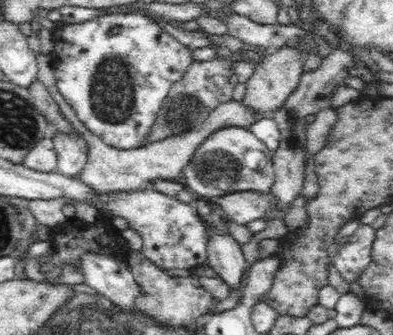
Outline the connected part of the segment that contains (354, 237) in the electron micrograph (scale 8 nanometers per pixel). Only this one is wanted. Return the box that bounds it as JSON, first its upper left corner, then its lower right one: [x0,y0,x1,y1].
[334,224,375,283]

